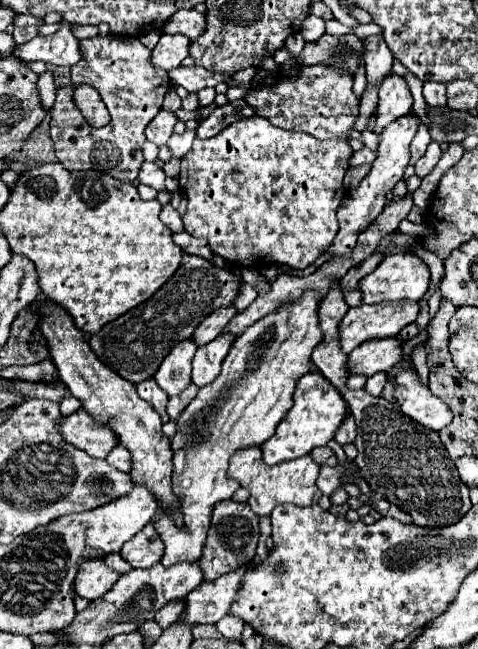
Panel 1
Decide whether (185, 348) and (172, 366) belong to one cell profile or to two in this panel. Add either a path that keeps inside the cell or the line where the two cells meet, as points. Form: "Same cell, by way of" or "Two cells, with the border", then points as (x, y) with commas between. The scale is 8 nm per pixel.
Same cell, by way of (180, 359)

